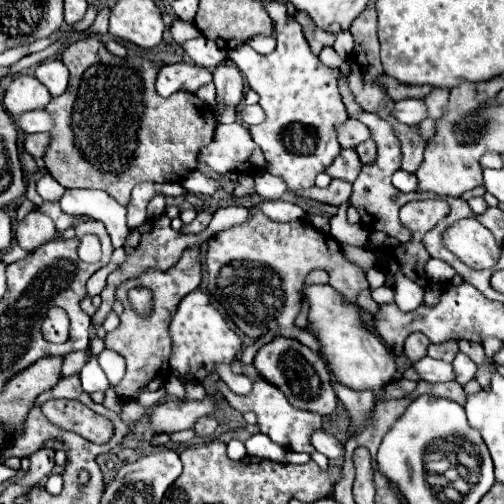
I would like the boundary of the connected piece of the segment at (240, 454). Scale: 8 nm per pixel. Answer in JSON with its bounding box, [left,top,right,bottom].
[228,440,246,460]

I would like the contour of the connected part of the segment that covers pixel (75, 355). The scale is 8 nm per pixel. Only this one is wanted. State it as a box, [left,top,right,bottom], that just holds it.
[62,352,84,376]

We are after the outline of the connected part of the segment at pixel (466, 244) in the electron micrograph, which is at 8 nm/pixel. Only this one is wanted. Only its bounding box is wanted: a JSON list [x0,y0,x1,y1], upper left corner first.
[442,218,500,270]

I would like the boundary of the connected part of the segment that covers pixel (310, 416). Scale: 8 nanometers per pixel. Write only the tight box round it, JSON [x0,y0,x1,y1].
[218,380,322,454]

